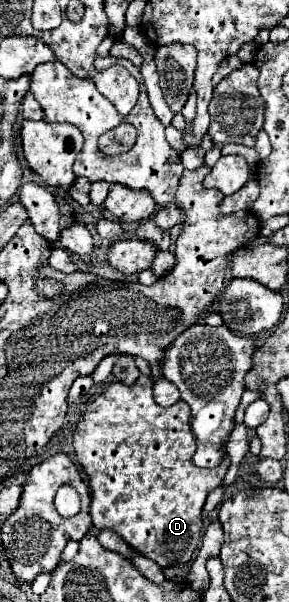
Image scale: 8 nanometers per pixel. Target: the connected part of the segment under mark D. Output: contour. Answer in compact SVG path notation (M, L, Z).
M139 376L133 386L115 382L103 394L99 394L91 402L89 412L85 412L77 422L77 432L73 438L75 456L91 486L89 514L95 528L111 528L131 548L157 562L161 568L187 564L191 560L201 540L201 512L205 498L213 488L223 484L223 476L229 468L229 462L223 462L219 468L197 468L193 464L191 458L195 454L195 438L189 418L191 410L185 402L177 402L169 408L159 406L153 400L153 380L149 376Z

